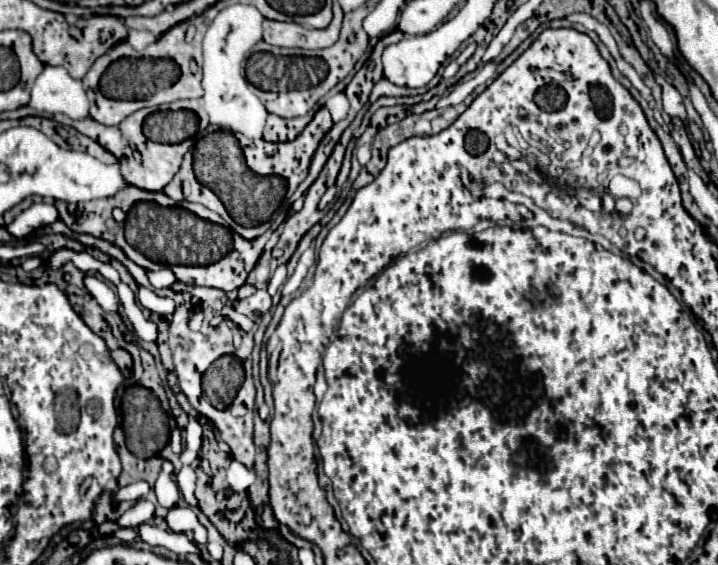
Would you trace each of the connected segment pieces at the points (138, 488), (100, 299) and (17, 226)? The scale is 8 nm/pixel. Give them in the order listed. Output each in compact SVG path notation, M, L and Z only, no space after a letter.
M139 481L131 485L123 487L119 492L115 492L113 500L118 501L132 501L144 498L150 491L150 486L144 481Z
M85 275L85 277L83 277L83 285L85 285L87 291L97 299L97 303L99 303L99 307L101 307L103 311L107 313L117 311L117 295L115 295L115 291L107 287L103 281L99 281L99 279L93 277L93 275Z
M33 203L29 209L19 213L13 223L7 225L7 231L13 237L27 237L29 233L47 227L59 219L59 211L53 203Z

